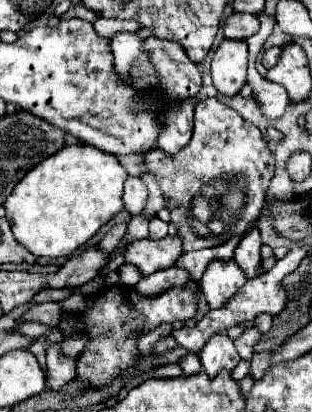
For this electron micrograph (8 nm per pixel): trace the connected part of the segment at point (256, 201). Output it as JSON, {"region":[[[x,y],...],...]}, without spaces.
{"region":[[[208,98],[208,100],[202,100],[202,102],[198,102],[196,104],[196,114],[194,114],[194,136],[192,136],[192,140],[190,140],[190,144],[186,144],[180,152],[176,152],[176,154],[166,154],[164,150],[150,150],[150,152],[146,152],[144,154],[144,162],[140,164],[140,168],[142,168],[142,174],[152,174],[154,178],[156,178],[156,182],[160,184],[160,188],[162,188],[162,192],[164,192],[164,200],[166,200],[166,206],[170,208],[170,214],[172,214],[172,220],[170,222],[174,222],[176,224],[176,228],[184,228],[184,234],[182,234],[182,248],[184,248],[184,252],[194,252],[194,250],[202,250],[202,248],[212,248],[212,246],[220,246],[220,244],[226,244],[230,238],[234,238],[234,236],[242,236],[258,218],[260,218],[260,212],[262,212],[262,208],[264,208],[264,192],[266,192],[266,188],[268,188],[268,182],[270,182],[270,178],[272,178],[272,174],[274,174],[274,158],[272,158],[272,152],[268,150],[268,146],[266,146],[266,142],[264,142],[264,138],[262,138],[262,134],[260,134],[260,130],[254,126],[254,124],[250,124],[248,120],[244,120],[236,110],[232,110],[232,108],[228,108],[226,104],[222,104],[218,98]]]}

